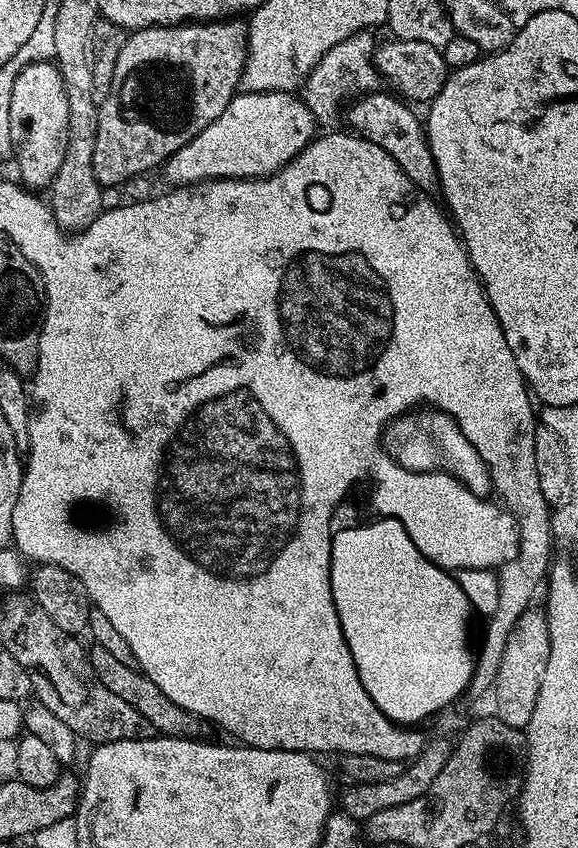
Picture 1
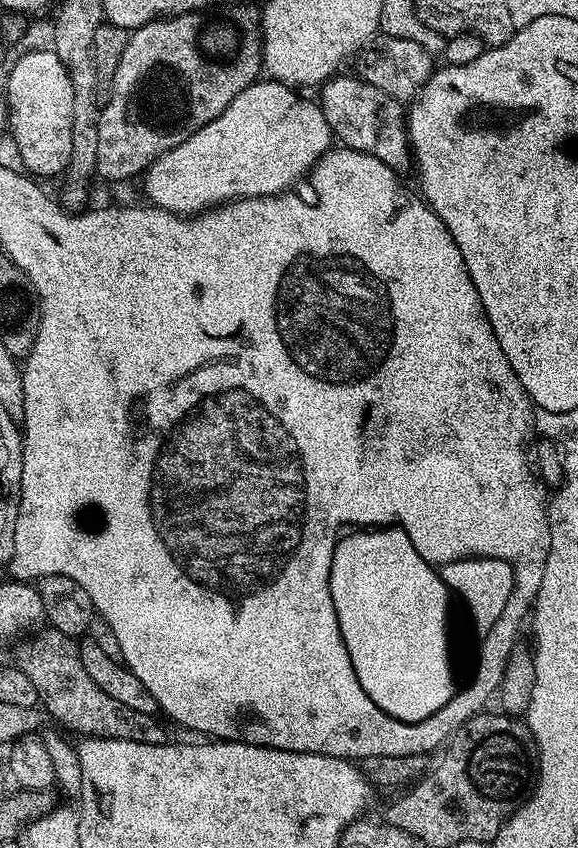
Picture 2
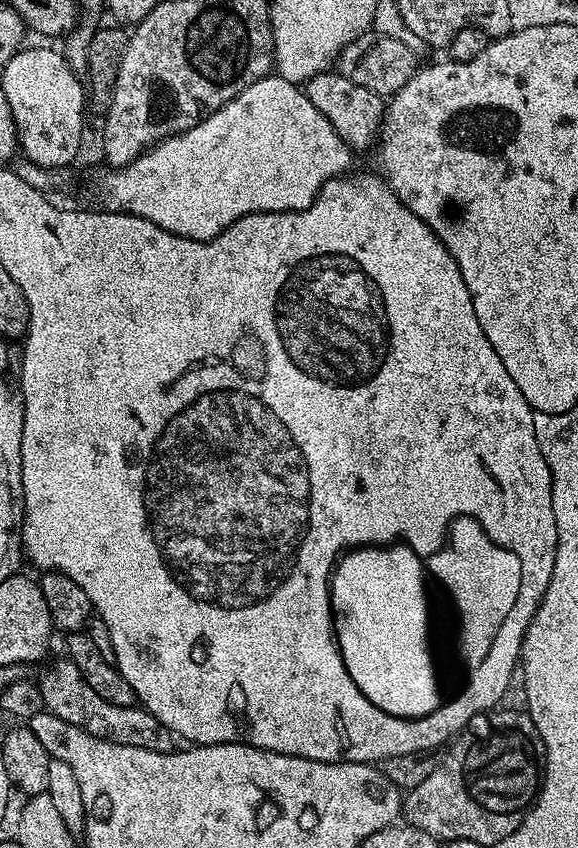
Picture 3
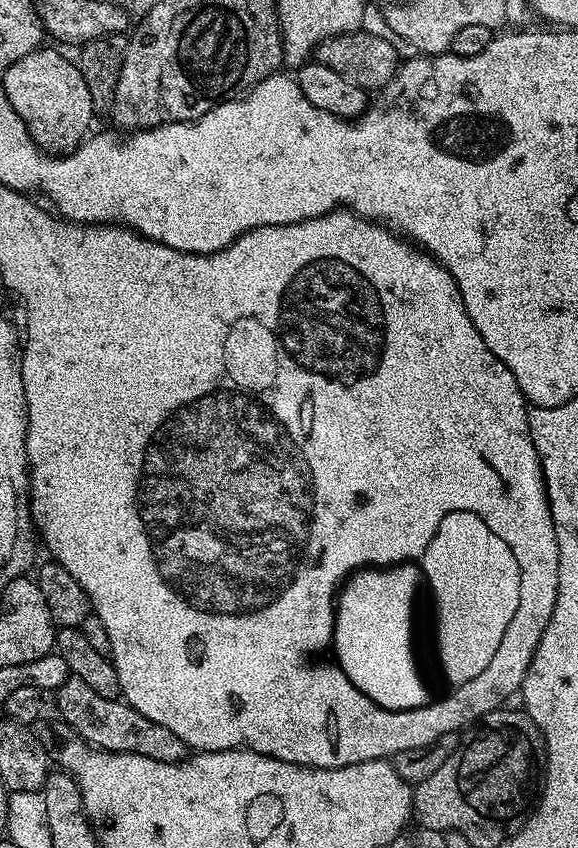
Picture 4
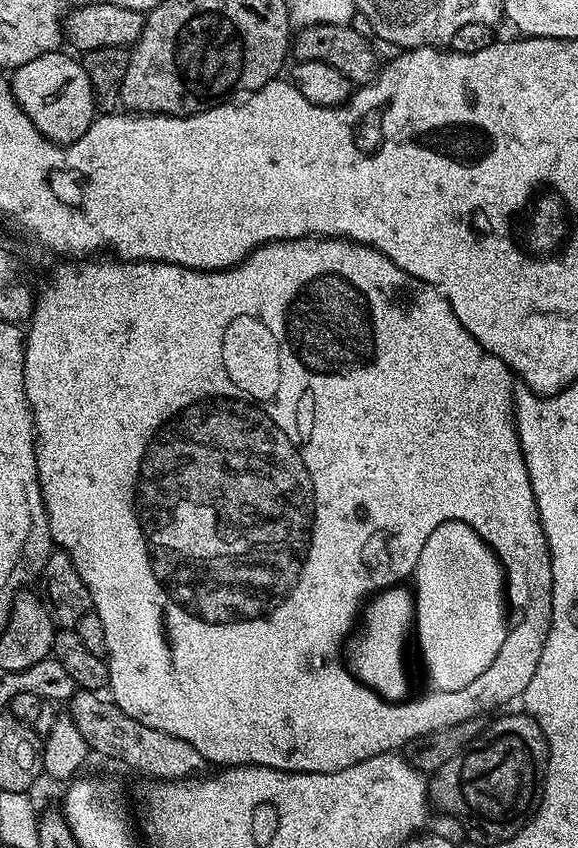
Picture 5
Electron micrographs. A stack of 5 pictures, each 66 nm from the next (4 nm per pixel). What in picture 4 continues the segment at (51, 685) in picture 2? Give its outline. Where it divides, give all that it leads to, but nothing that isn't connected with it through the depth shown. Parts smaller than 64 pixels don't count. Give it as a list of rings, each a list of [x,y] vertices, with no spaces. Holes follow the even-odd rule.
[[[70,675],[68,680],[56,689],[54,697],[56,697],[56,708],[60,711],[59,719],[93,748],[102,748],[105,752],[137,752],[158,762],[178,762],[185,759],[186,745],[182,742],[182,738],[178,738],[178,734],[166,730],[166,726],[158,726],[158,722],[150,722],[150,718],[142,718],[142,714],[138,714],[138,710],[125,704],[123,699],[111,700],[102,698],[102,694],[94,694],[94,690],[90,690],[90,686],[86,686],[86,682],[82,682],[76,676]]]

